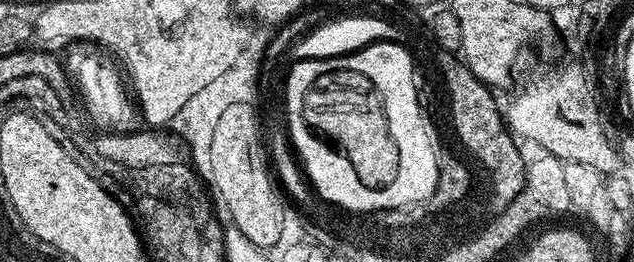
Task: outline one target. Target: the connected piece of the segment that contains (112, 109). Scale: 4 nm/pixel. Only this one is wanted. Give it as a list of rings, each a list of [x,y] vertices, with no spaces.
[[[79,44],[72,50],[75,51],[65,58],[65,69],[78,93],[79,90],[83,93],[83,106],[88,116],[95,121],[94,129],[104,134],[132,134],[144,129],[143,111],[133,97],[120,67],[110,57],[103,58],[104,51],[98,45]]]

